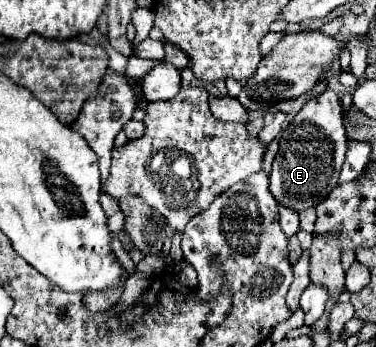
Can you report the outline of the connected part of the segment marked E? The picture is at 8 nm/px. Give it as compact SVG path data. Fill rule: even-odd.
M325 89L313 103L305 103L279 139L279 153L273 161L269 189L279 205L293 211L315 207L339 181L345 159L347 133L343 125L343 107L333 89Z

